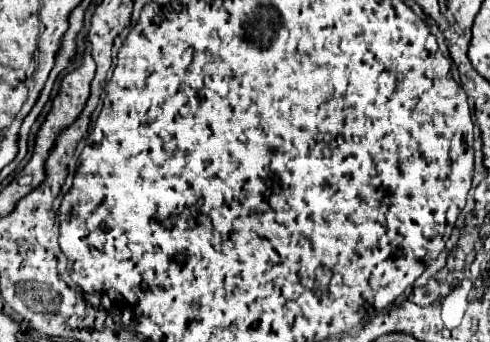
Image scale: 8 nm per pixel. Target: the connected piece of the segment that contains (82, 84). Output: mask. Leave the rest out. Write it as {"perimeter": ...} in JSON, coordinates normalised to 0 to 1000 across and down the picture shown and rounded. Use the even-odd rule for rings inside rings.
{"perimeter":[[[178,126],[178,155],[173,155],[173,167],[169,167],[169,190],[165,190],[161,202],[153,202],[153,208],[145,208],[145,213],[133,219],[133,231],[129,231],[129,243],[124,243],[124,260],[120,260],[120,278],[108,289],[108,313],[104,313],[92,360],[84,365],[84,377],[80,377],[80,389],[76,389],[71,442],[67,442],[63,471],[55,477],[55,512],[67,518],[67,535],[59,541],[55,558],[63,558],[63,553],[71,553],[76,541],[84,541],[84,529],[92,523],[92,471],[96,471],[104,436],[112,430],[116,401],[124,395],[129,377],[137,377],[137,371],[165,336],[165,325],[169,325],[169,313],[173,313],[173,301],[178,301],[178,284],[182,284],[182,249],[186,249],[190,213],[194,213],[194,178],[190,178],[190,167],[186,167],[186,143],[182,143],[182,126]]]}

